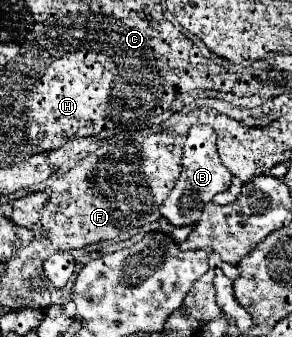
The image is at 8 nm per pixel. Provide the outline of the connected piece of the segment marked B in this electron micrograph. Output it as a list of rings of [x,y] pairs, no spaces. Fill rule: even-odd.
[[[192,126],[184,144],[182,156],[182,174],[170,192],[170,196],[160,206],[160,214],[168,218],[174,226],[192,226],[200,220],[200,212],[206,202],[210,202],[216,194],[226,192],[232,182],[232,172],[220,162],[216,150],[216,132],[212,126]]]

